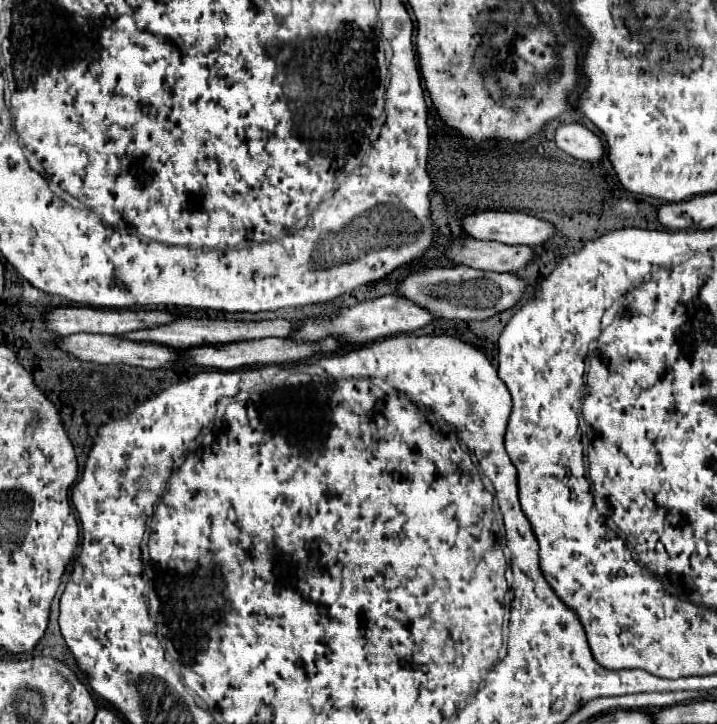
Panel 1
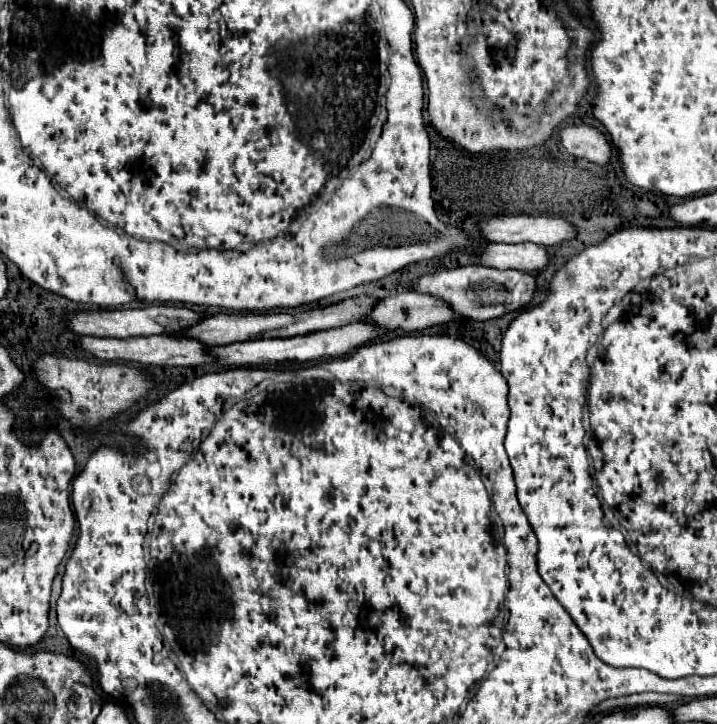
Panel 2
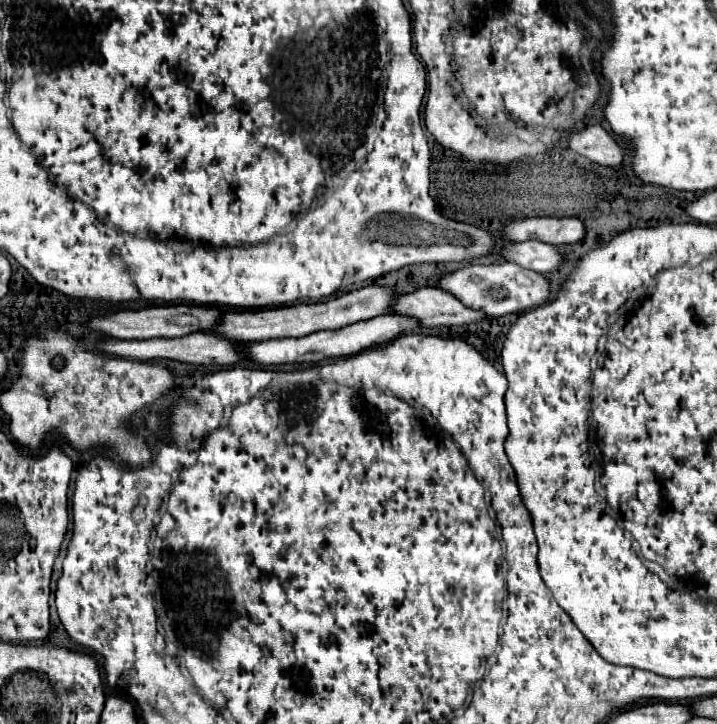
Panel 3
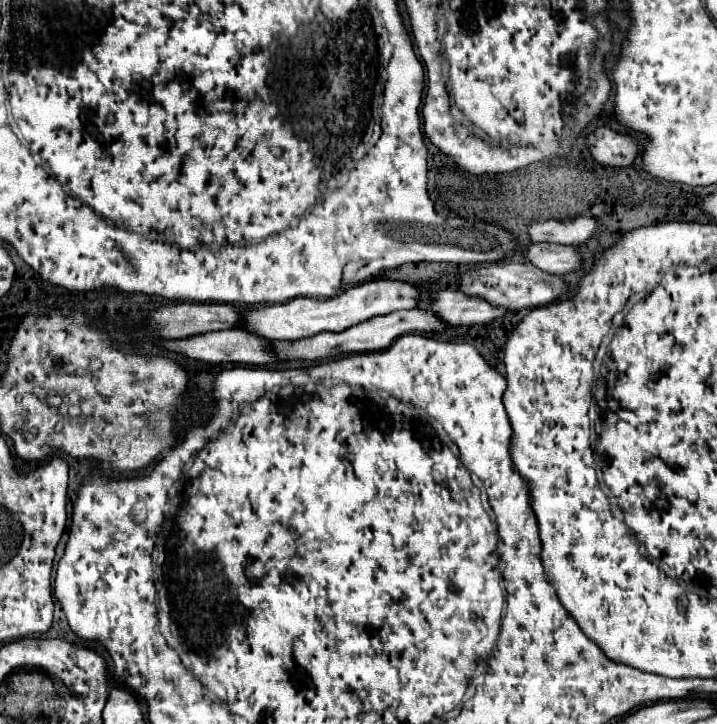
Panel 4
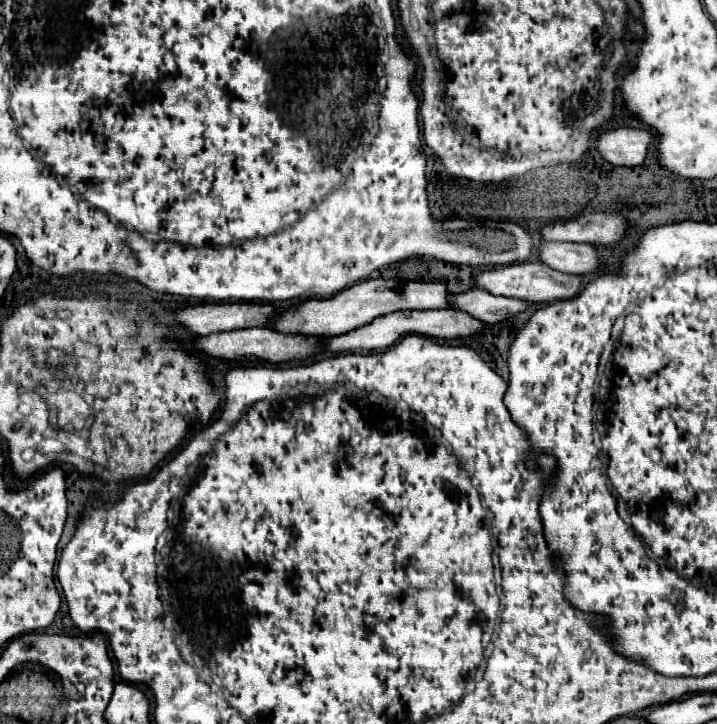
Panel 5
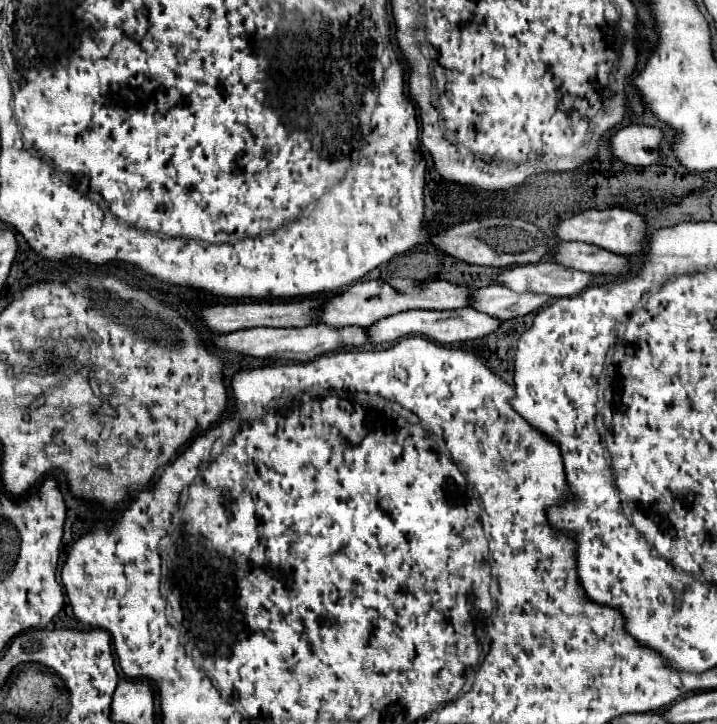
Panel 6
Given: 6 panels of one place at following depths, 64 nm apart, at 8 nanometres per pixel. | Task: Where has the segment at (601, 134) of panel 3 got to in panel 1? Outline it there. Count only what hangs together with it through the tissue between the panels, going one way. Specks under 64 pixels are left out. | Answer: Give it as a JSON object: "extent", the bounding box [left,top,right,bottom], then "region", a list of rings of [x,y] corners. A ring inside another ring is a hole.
{"extent":[554,124,604,162],"region":[[[562,124],[556,128],[554,142],[560,150],[582,162],[596,162],[604,156],[602,140],[582,124]]]}

